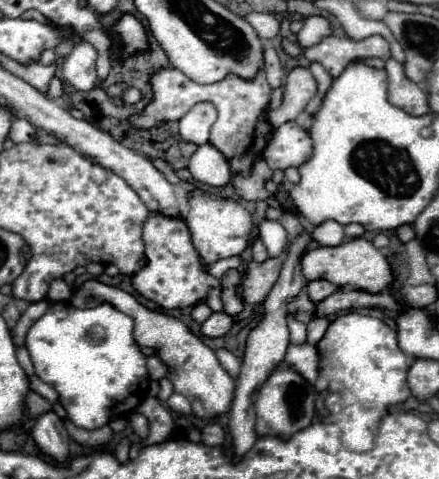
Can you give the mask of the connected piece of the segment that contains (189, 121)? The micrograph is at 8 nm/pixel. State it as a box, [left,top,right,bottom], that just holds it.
[179,102,217,146]

